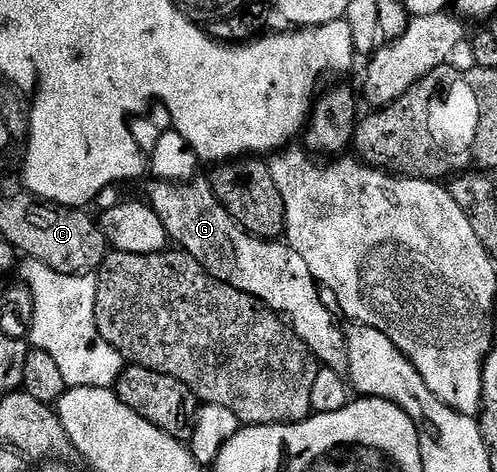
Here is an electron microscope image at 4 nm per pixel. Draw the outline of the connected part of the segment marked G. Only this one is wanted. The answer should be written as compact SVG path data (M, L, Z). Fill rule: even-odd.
M194 179L186 184L169 183L167 181L151 180L148 187L146 202L149 207L158 213L162 225L166 229L169 240L179 250L186 252L206 273L210 273L218 281L238 289L242 293L250 293L259 303L275 311L283 317L292 332L316 355L316 362L334 369L342 376L348 374L348 340L345 328L340 328L332 320L333 308L327 307L324 303L324 295L318 286L316 279L310 273L310 268L293 247L289 247L284 241L269 241L267 239L256 239L249 231L243 231L226 213L226 209L218 201L218 197L212 191L212 184L209 180Z

